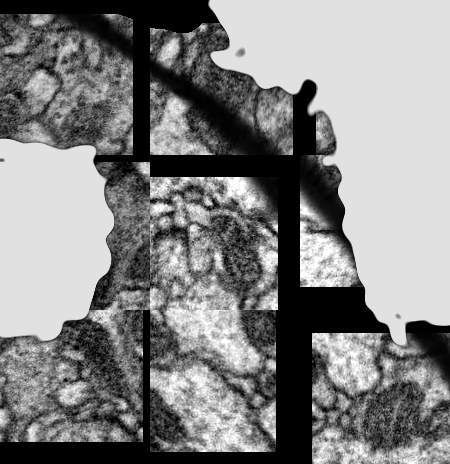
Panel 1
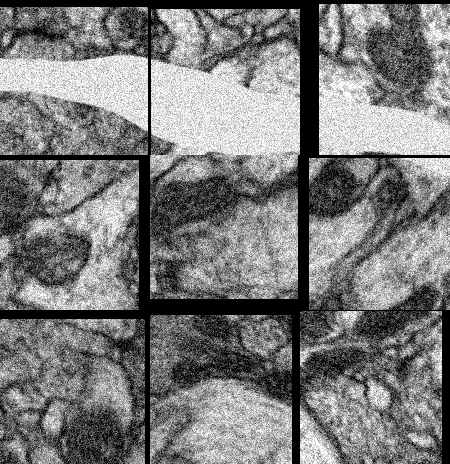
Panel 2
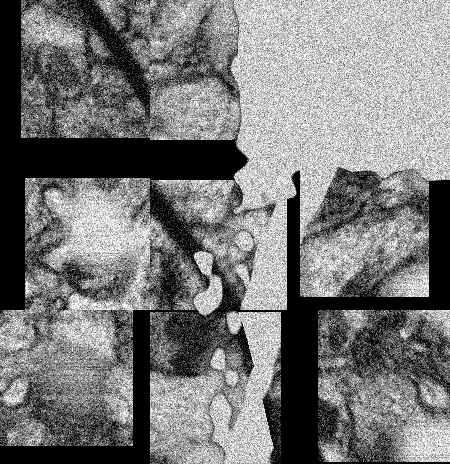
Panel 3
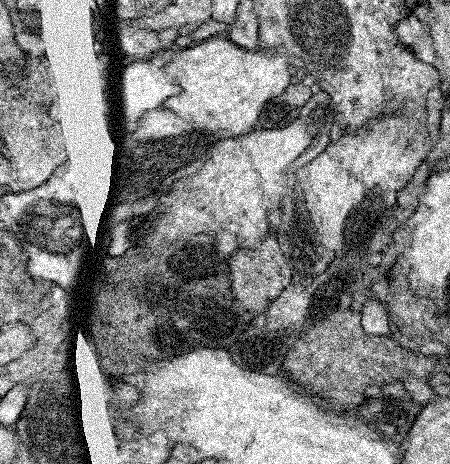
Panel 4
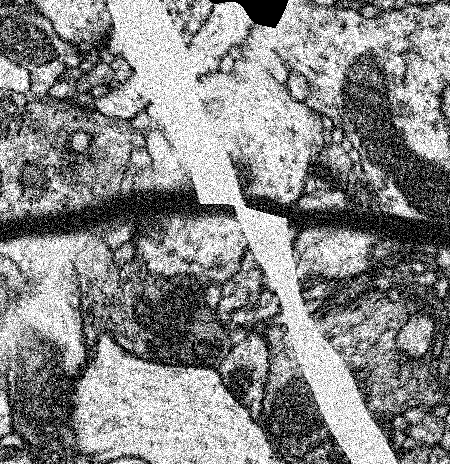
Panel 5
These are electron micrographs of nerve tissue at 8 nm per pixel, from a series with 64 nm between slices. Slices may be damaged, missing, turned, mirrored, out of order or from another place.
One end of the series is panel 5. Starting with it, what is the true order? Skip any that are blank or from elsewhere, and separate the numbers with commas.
5, 3, 4, 2, 1

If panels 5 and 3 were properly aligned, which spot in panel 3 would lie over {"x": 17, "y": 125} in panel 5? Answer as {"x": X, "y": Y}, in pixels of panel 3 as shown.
{"x": 75, "y": 92}

